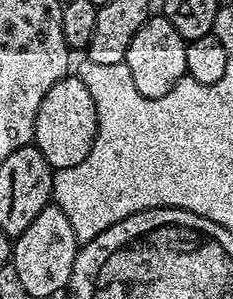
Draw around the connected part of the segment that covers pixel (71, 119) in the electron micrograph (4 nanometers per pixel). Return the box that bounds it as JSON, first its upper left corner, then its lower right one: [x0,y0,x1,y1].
[33,76,98,170]

